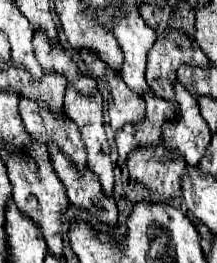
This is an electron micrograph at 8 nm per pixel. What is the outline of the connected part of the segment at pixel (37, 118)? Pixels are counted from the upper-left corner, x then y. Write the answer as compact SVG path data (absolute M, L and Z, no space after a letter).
M20 96L20 116L30 138L42 140L42 144L54 140L54 144L58 144L74 164L78 164L78 170L86 168L86 148L80 130L66 114L50 112L48 104L42 100Z

